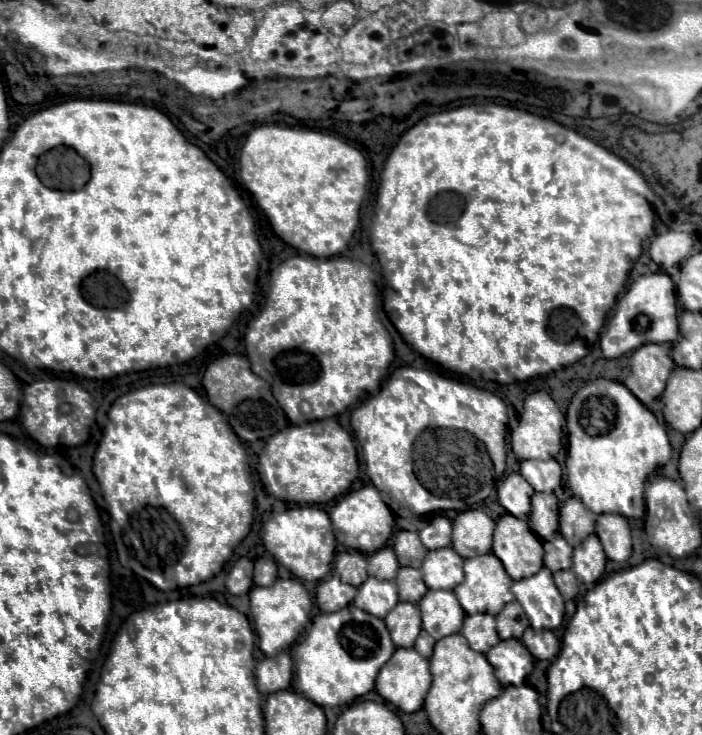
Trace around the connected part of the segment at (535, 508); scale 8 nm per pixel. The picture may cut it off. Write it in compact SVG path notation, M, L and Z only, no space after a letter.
M536 492L532 496L530 528L542 540L552 540L558 532L558 498L554 494Z

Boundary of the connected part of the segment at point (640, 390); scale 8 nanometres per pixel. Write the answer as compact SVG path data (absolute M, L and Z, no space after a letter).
M644 344L630 356L630 374L624 384L642 404L650 404L664 392L672 368L674 362L664 344Z

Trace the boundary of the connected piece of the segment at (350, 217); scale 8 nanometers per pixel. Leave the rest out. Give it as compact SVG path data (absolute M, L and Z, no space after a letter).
M260 125L248 134L242 146L240 176L243 186L252 192L256 204L268 216L274 232L286 244L320 258L338 256L346 250L358 227L360 202L368 184L366 160L354 146L316 130Z

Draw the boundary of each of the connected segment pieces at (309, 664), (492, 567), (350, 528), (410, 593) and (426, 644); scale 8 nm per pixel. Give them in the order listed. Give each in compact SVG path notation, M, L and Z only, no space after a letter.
M348 606L340 612L318 614L294 648L296 689L320 706L351 704L374 688L380 668L390 660L394 650L396 646L390 640L384 620L360 608Z
M494 554L468 558L464 562L464 574L466 580L454 588L454 594L468 614L488 612L496 616L504 604L514 600L510 592L514 580L504 572L504 566Z
M364 486L356 492L344 494L330 510L330 520L332 520L336 540L342 546L358 550L362 554L372 554L380 550L386 544L386 540L392 536L392 528L394 528L394 514L382 502L380 492L374 486Z
M400 568L396 574L396 586L398 586L400 600L410 604L418 604L422 596L428 592L422 580L422 572L416 568Z
M420 632L420 636L418 636L418 640L416 640L416 646L414 646L414 650L416 652L420 652L424 658L430 658L432 656L432 650L434 650L434 644L436 644L436 640L428 634L428 632Z

